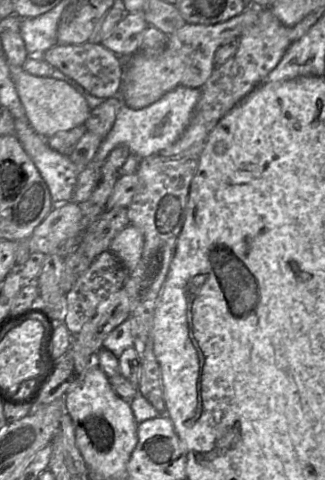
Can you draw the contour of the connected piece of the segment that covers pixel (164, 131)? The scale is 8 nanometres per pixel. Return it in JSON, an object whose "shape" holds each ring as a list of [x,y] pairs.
{"shape":[[[177,86],[155,103],[137,110],[128,107],[120,98],[113,127],[102,141],[92,165],[103,164],[111,151],[118,146],[126,146],[130,154],[134,154],[140,159],[170,147],[180,138],[189,125],[200,93],[199,88]]]}

